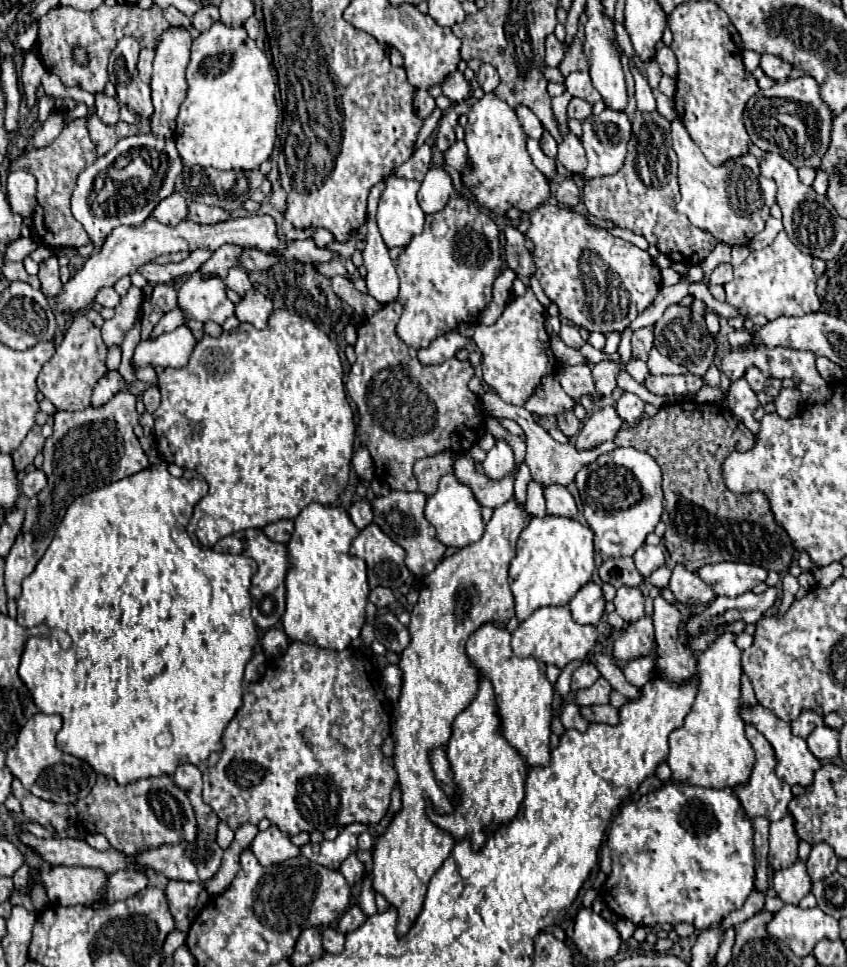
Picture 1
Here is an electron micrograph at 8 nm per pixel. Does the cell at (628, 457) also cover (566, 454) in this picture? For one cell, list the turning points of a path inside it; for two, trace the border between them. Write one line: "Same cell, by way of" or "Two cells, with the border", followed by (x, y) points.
Two cells, with the border (574, 481), (575, 476), (585, 466), (595, 462), (601, 454), (608, 454), (618, 447)

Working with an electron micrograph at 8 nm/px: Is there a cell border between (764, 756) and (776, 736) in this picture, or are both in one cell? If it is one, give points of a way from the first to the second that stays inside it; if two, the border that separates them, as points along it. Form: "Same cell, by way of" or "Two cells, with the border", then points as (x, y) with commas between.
Two cells, with the border (746, 725), (753, 725), (763, 734), (767, 742), (771, 744), (772, 749), (775, 751), (775, 772), (783, 782), (787, 782), (791, 787)

